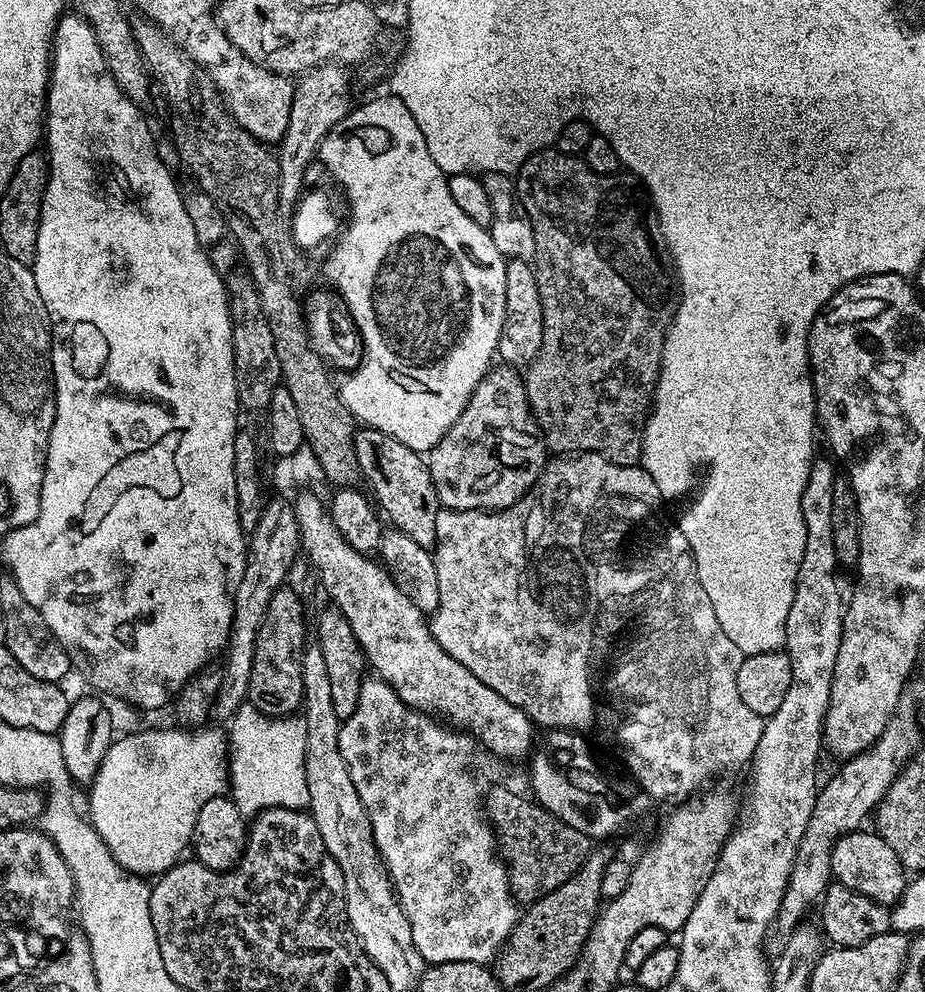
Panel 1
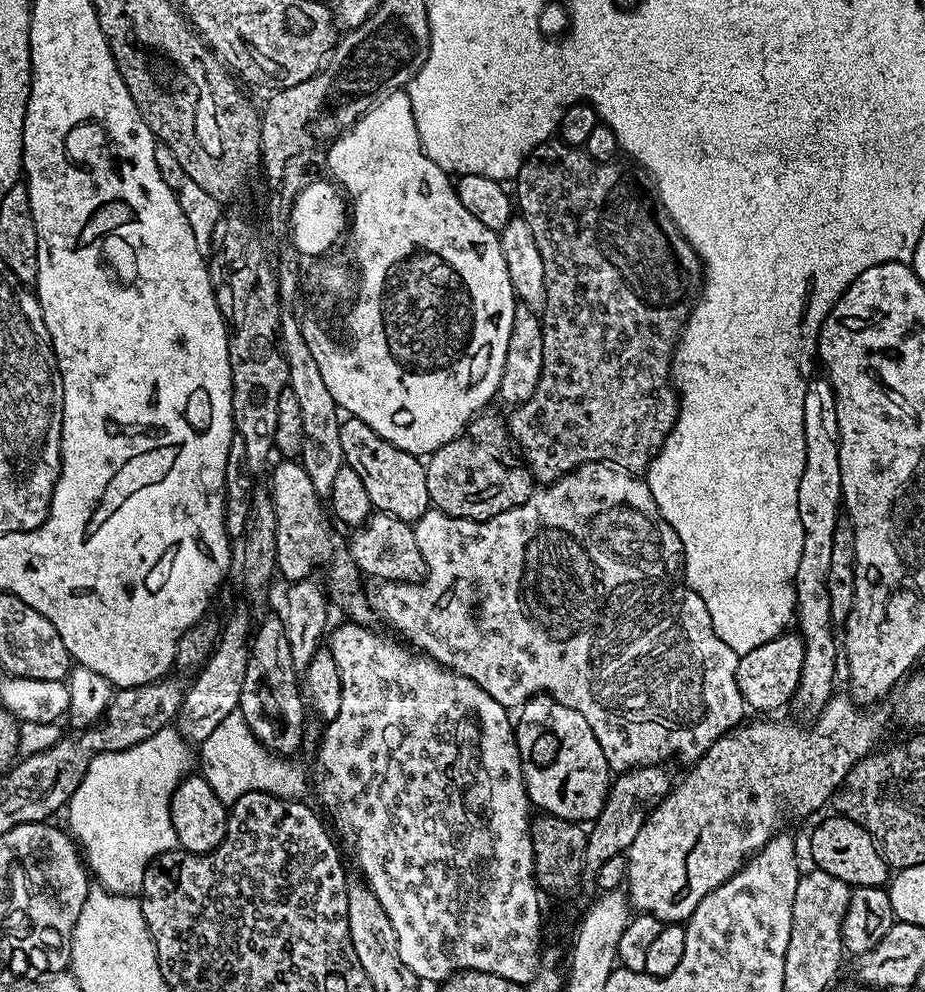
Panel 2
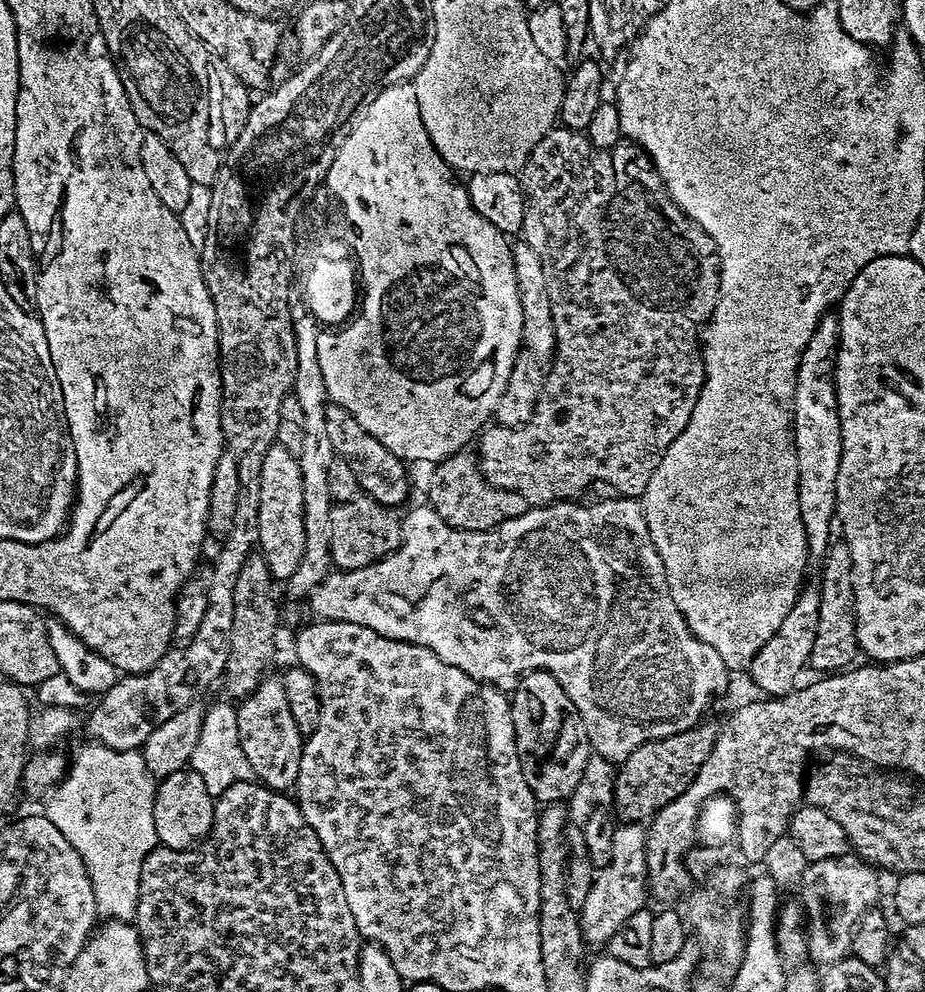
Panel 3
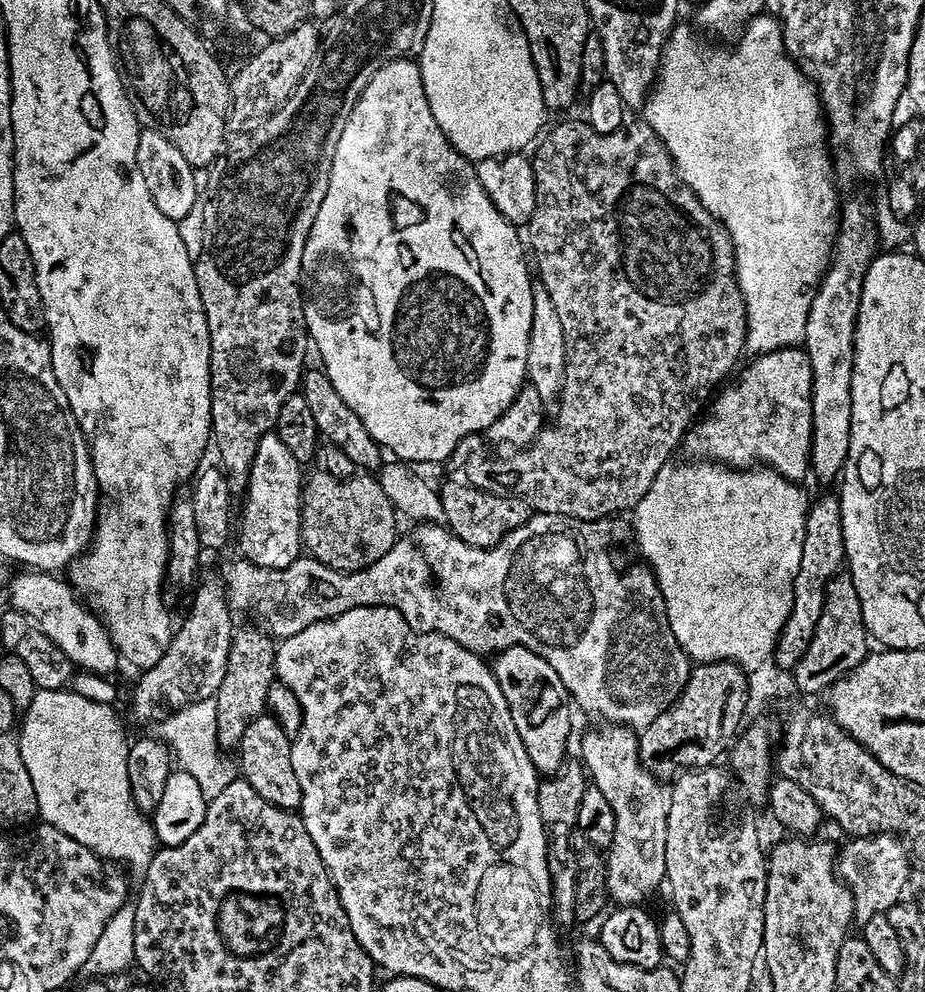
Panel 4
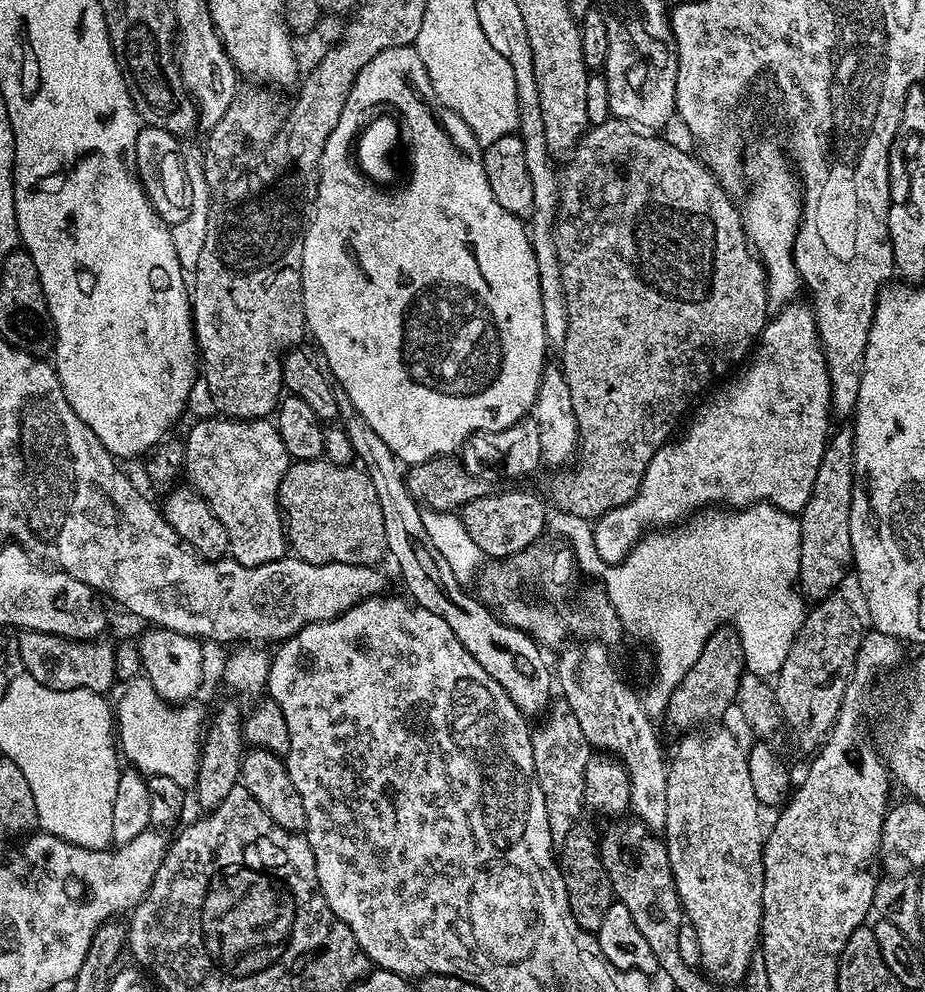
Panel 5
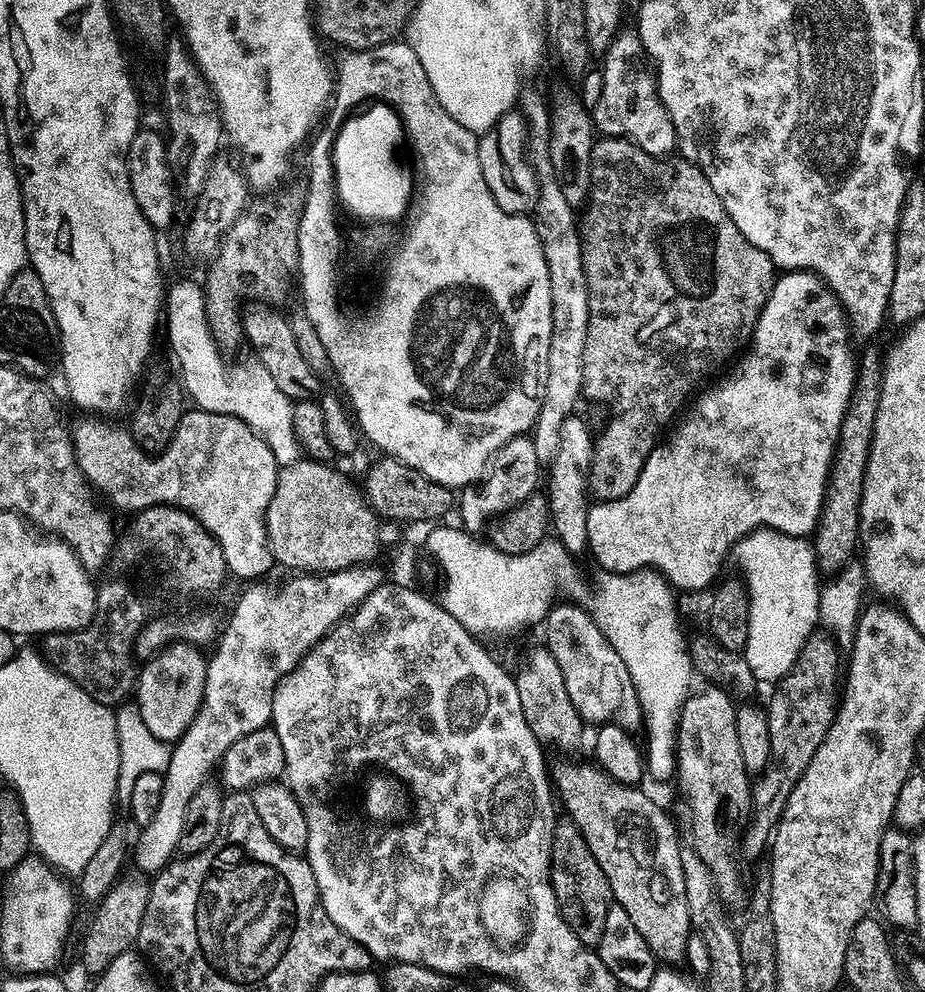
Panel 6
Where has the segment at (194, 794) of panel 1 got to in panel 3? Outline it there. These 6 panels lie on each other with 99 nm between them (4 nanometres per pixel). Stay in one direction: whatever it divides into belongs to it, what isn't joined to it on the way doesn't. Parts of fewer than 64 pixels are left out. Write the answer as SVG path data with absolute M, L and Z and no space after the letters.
M88 742L88 745L71 761L66 777L51 793L47 801L46 815L58 830L78 850L82 862L88 867L88 877L94 886L96 915L105 921L131 921L136 915L138 894L140 893L140 875L142 862L157 847L154 830L154 802L156 785L148 764L139 751L119 752L107 748L104 744Z

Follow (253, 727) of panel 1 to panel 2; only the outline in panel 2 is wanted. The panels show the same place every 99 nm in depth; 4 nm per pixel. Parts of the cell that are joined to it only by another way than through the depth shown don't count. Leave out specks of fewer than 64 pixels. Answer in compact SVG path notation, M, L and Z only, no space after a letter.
M238 710L232 712L230 718L226 718L198 748L198 764L204 767L202 775L226 806L236 804L247 792L265 792L284 800L300 800L308 784L304 781L303 770L295 768L292 763L291 759L264 748L262 742L254 738L250 726L246 726L246 718L242 718Z

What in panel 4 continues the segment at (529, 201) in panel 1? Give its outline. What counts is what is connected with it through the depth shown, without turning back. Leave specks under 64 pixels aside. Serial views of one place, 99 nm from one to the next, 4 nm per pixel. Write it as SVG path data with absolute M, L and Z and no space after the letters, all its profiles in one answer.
M583 119L564 120L550 128L539 137L535 145L536 153L531 153L530 156L536 183L536 205L534 214L526 225L526 240L530 245L531 255L532 252L536 255L534 268L535 271L536 268L540 271L539 283L546 286L546 294L550 294L550 302L554 302L554 310L562 322L562 334L566 338L566 374L558 407L555 409L556 421L541 428L533 444L508 454L512 456L495 456L491 452L493 449L489 441L481 433L472 432L462 438L462 442L458 442L451 454L450 464L461 472L457 473L464 483L473 484L478 490L490 494L522 498L533 513L545 512L575 520L594 521L624 514L620 512L631 513L636 504L642 502L658 470L662 470L662 466L673 459L672 451L681 447L685 432L701 415L709 397L717 391L716 383L739 362L740 355L746 352L748 315L740 293L740 284L736 280L736 252L732 248L730 234L724 229L722 221L715 220L710 210L706 210L706 206L702 206L698 197L685 186L662 138L658 138L658 134L654 134L648 124L626 122L621 128L614 130L614 134L598 134L598 130L594 130Z

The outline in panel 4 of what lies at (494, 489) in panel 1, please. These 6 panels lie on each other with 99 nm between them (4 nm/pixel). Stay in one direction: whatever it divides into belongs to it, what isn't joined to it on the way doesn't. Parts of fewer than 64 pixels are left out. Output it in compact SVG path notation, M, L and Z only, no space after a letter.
M455 479L439 485L438 491L444 511L443 523L448 531L453 532L462 542L479 548L492 548L498 542L502 542L506 534L518 530L518 526L527 522L530 509L522 498L490 494L478 490L473 484L464 483L463 479Z

